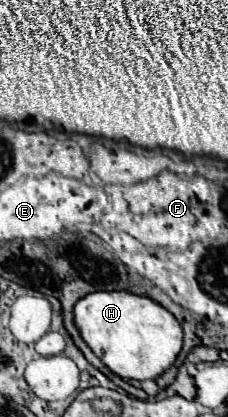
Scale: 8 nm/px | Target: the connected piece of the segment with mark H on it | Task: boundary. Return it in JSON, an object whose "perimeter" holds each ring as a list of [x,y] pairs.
{"perimeter":[[[93,291],[73,307],[73,319],[83,341],[119,377],[157,379],[169,369],[183,343],[179,321],[157,301],[129,291]]]}

